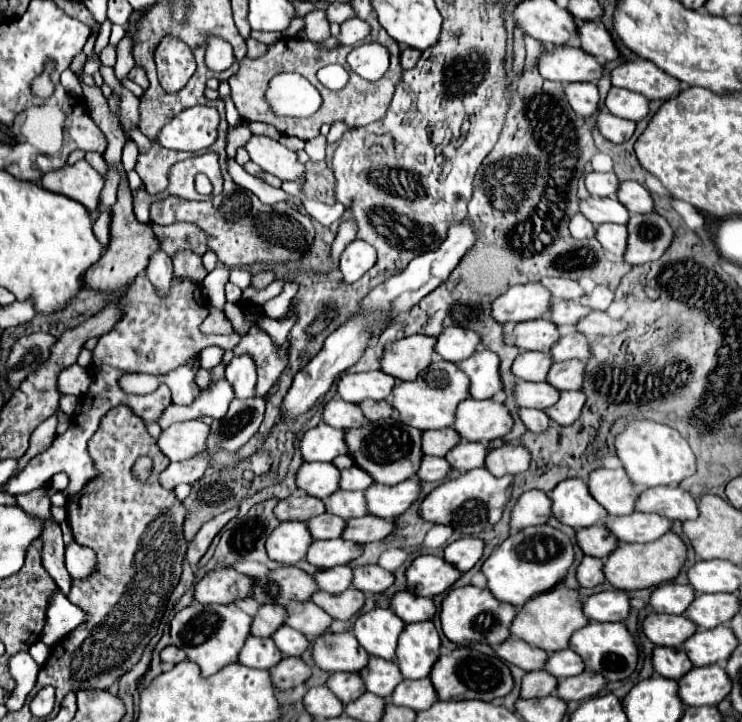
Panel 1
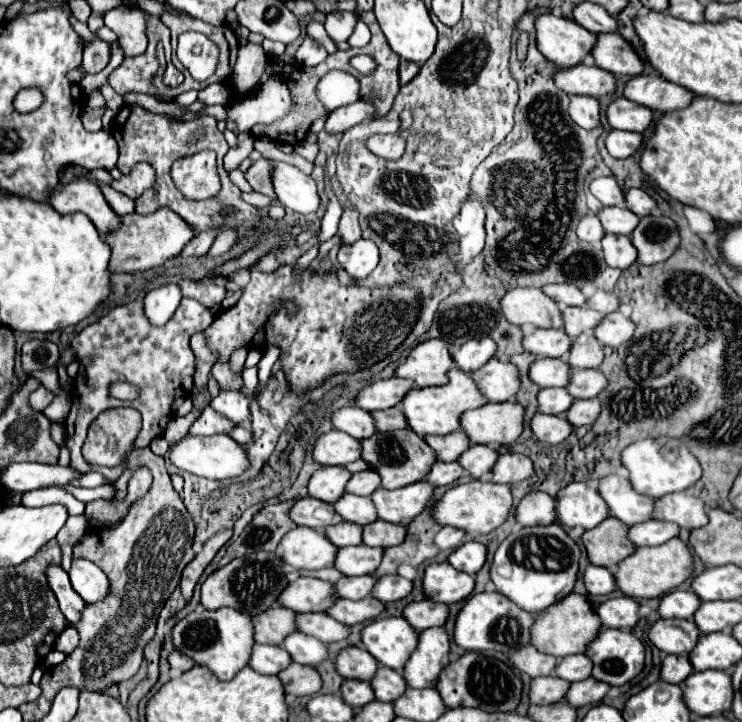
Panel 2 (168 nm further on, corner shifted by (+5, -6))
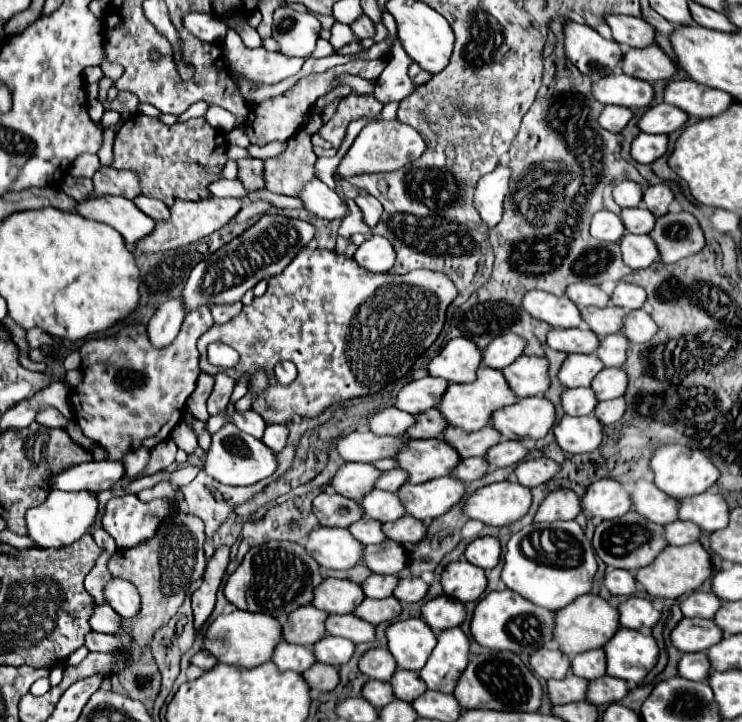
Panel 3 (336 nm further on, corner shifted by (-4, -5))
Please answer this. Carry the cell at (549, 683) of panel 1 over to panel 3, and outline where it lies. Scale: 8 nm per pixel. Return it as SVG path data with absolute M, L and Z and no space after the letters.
M573 673L565 675L565 679L549 679L547 681L547 695L551 705L563 705L585 699L587 679L575 677Z

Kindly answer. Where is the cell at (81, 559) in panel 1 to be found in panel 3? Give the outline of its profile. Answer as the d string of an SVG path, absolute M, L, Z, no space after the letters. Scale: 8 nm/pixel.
M111 577L105 585L103 585L103 595L107 599L107 603L121 615L121 617L133 617L137 613L137 605L139 605L139 595L137 589L119 577Z

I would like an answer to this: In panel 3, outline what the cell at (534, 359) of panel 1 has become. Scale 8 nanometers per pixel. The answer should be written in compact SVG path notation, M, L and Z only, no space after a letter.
M567 355L559 369L559 381L563 387L589 387L591 379L603 369L597 355Z

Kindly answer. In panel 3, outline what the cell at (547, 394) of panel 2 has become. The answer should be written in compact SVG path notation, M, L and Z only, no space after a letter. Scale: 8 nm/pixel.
M565 389L561 405L567 415L589 415L595 409L597 399L591 389Z

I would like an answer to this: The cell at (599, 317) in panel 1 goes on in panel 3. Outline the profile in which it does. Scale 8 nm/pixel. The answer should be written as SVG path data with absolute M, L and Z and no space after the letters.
M641 309L629 311L623 319L621 333L627 337L629 343L645 343L655 335L655 331L657 331L655 321Z

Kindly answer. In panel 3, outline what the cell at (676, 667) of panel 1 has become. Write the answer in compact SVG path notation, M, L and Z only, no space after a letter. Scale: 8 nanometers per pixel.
M685 653L679 661L679 675L689 681L705 681L711 667L705 653Z

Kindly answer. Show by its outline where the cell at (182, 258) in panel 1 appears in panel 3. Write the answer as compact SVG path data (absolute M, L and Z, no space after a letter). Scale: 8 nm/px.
M239 301L237 303L229 303L229 305L209 305L215 323L227 323L227 321L231 321L241 311L241 307L243 305Z

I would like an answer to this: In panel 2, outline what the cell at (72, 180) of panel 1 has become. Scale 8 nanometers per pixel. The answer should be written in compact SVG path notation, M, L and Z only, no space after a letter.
M86 178L72 180L70 184L54 190L50 204L62 214L86 214L96 224L100 234L108 234L120 228L120 216L110 208L100 188Z

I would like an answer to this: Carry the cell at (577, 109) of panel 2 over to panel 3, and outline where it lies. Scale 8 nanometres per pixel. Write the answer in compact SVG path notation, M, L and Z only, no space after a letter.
M605 105L597 117L597 123L601 127L605 127L611 133L619 133L629 121L631 121L631 111L627 107L619 107L619 105Z

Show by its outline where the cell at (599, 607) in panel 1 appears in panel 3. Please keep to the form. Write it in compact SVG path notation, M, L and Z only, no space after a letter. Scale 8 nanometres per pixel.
M629 597L619 605L619 623L621 627L627 629L637 629L647 633L659 621L659 617L661 613L651 605L649 599Z

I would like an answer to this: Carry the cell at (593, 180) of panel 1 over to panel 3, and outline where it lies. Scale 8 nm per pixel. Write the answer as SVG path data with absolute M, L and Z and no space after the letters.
M621 181L613 189L613 199L619 207L637 207L641 201L641 185L635 181Z

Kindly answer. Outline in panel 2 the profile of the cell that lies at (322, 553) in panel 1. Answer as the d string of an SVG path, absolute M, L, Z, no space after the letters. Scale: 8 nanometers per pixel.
M366 544L360 546L344 546L336 554L334 568L338 568L346 576L362 576L372 574L382 560L382 548L370 548Z

